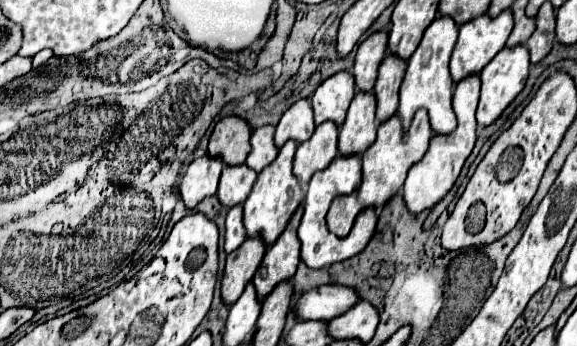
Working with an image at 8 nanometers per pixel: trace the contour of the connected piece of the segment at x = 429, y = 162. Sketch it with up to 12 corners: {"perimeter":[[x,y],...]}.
{"perimeter":[[478,75],[456,83],[458,127],[432,135],[410,167],[404,201],[412,213],[452,189],[476,143]]}

